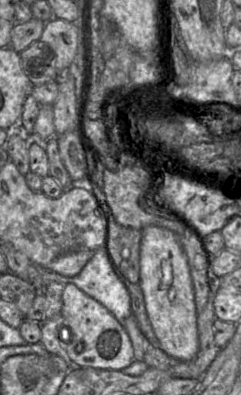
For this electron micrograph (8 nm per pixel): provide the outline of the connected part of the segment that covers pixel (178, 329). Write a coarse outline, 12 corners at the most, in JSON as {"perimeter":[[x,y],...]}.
{"perimeter":[[143,228],[138,284],[160,348],[199,352],[188,261],[174,232]]}

